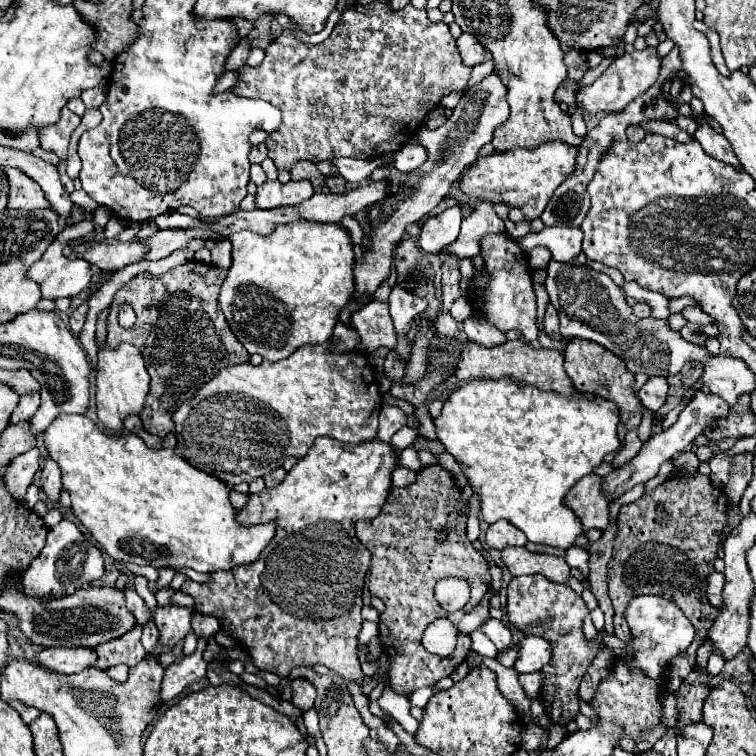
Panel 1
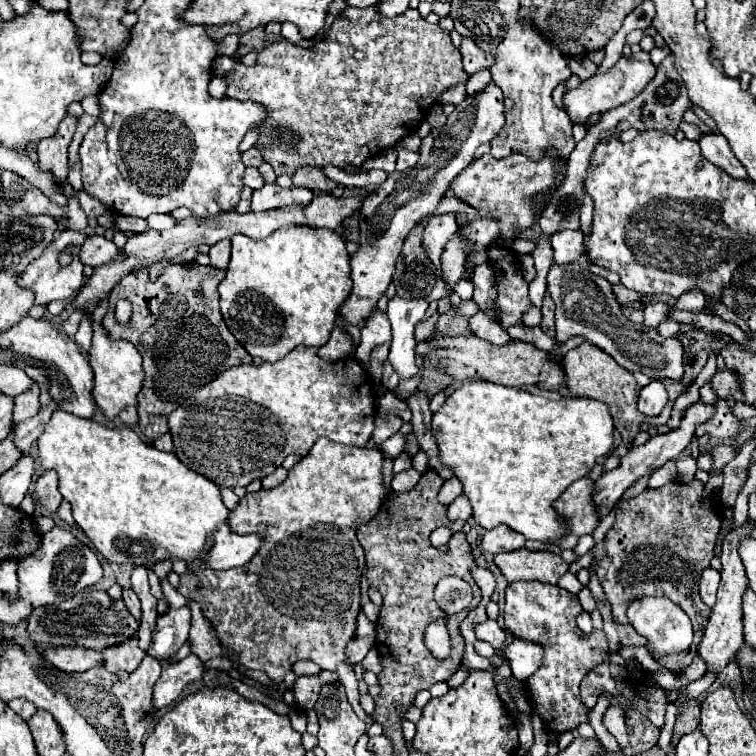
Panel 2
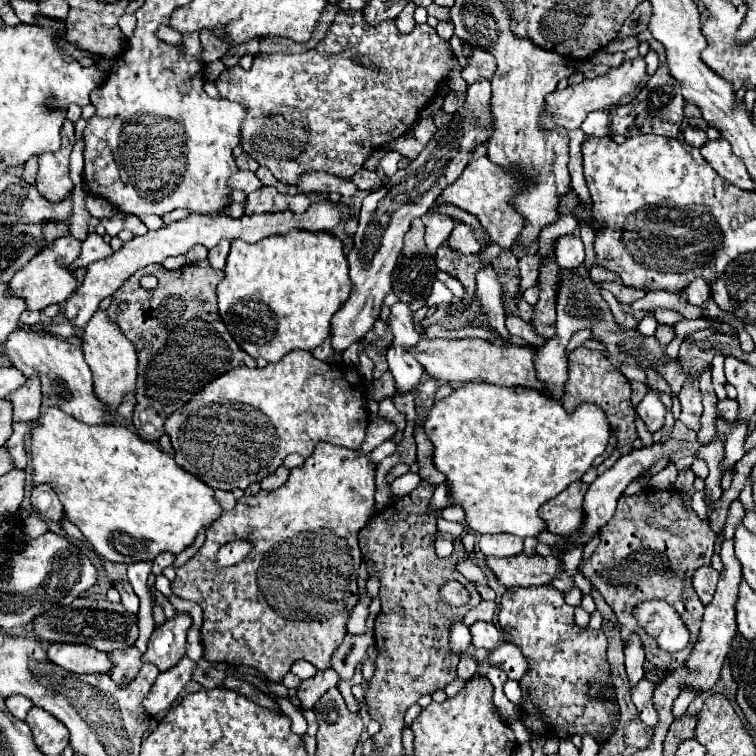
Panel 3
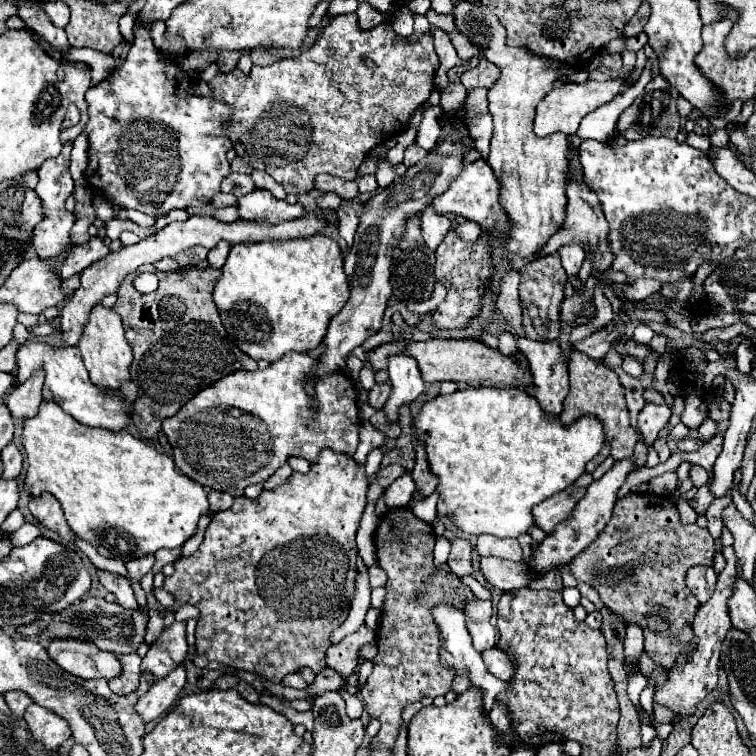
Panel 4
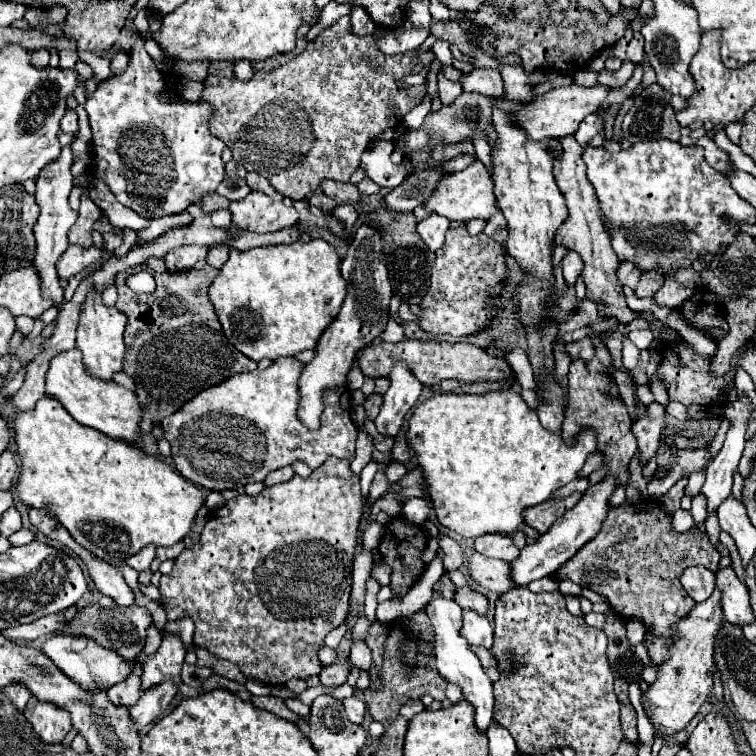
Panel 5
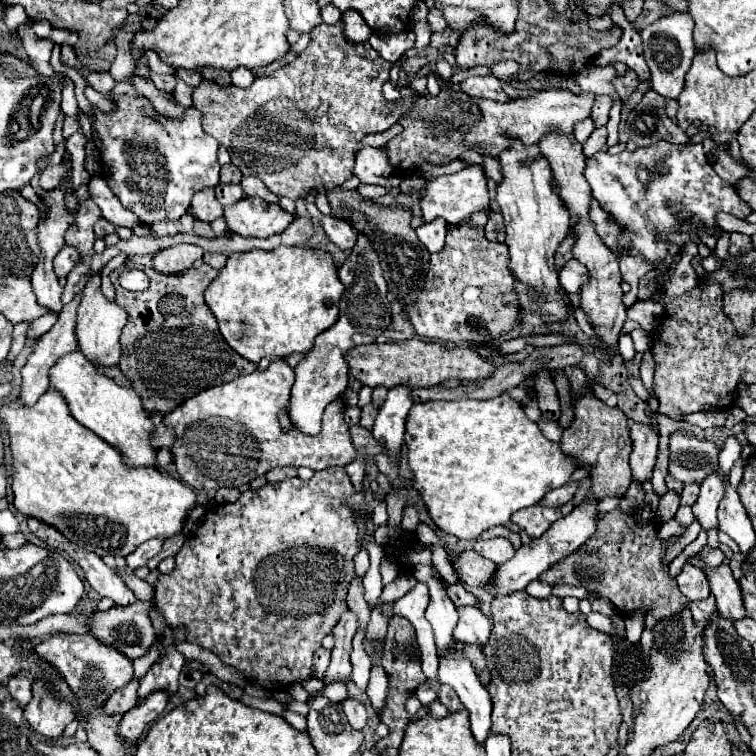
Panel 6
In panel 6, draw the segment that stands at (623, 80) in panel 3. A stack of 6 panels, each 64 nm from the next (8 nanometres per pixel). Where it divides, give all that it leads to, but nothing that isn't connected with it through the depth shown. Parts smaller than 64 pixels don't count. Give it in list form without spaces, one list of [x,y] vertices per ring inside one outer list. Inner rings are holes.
[[[458,86],[452,88],[440,88],[438,96],[418,96],[412,104],[412,108],[408,112],[402,114],[402,118],[398,120],[398,124],[402,126],[402,132],[396,134],[392,140],[388,140],[382,148],[388,154],[388,162],[390,166],[398,172],[398,174],[408,174],[418,170],[420,164],[446,164],[452,162],[456,158],[460,158],[460,154],[468,148],[472,148],[474,152],[478,152],[480,156],[490,156],[496,158],[500,156],[502,148],[510,146],[510,140],[520,140],[522,144],[536,144],[548,130],[556,130],[558,134],[570,134],[574,124],[578,120],[584,120],[590,116],[590,108],[594,104],[594,96],[592,94],[572,94],[568,90],[544,90],[538,92],[534,96],[528,98],[518,98],[518,100],[510,100],[510,102],[494,102],[494,100],[484,100],[484,98],[472,98],[466,96],[464,92],[460,92]]]

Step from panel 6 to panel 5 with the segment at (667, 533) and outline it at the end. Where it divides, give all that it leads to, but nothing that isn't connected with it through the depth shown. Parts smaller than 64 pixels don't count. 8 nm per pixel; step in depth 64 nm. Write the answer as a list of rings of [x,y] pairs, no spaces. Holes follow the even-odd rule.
[[[676,510],[672,514],[672,522],[670,522],[670,528],[676,530],[676,532],[688,532],[690,528],[694,526],[694,520],[692,520],[692,514],[686,512],[686,510]]]

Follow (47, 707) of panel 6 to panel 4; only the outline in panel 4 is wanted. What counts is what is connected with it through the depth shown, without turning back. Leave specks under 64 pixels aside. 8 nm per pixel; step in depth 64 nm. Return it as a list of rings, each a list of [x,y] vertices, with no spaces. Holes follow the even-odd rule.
[[[32,702],[26,708],[24,720],[28,722],[34,738],[42,742],[46,750],[58,750],[60,744],[68,740],[72,734],[72,730],[68,728],[68,722],[62,716],[56,716],[54,712],[40,708],[36,702]]]

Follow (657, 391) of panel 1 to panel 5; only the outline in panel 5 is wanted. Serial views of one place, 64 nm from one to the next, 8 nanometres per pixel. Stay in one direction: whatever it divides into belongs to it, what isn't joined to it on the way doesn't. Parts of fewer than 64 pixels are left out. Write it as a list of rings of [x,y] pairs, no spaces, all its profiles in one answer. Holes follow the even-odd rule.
[[[652,402],[646,410],[648,410],[648,416],[632,424],[632,434],[638,440],[636,456],[642,462],[642,466],[646,466],[656,456],[656,450],[660,444],[660,432],[666,424],[666,408],[662,404]]]

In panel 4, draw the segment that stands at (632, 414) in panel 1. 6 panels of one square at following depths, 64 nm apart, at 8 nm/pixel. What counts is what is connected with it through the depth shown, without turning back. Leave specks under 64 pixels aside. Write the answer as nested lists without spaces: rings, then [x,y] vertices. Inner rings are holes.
[[[578,350],[572,352],[570,364],[568,364],[568,376],[570,376],[570,392],[564,400],[564,412],[560,416],[562,424],[570,426],[580,416],[592,414],[604,426],[604,436],[612,448],[610,456],[614,458],[614,462],[630,458],[634,452],[634,446],[638,442],[638,432],[630,424],[630,414],[626,408],[626,400],[624,400],[624,388],[620,386],[618,376],[610,368],[606,368],[602,362],[588,358],[586,354],[582,354]]]

